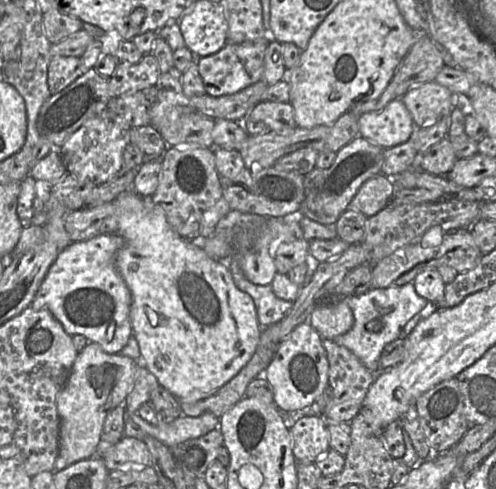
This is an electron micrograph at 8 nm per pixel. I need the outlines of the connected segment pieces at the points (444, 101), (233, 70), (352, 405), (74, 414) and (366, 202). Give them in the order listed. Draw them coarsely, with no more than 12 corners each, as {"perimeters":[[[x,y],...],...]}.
{"perimeters":[[[435,81],[410,88],[401,100],[413,129],[454,108],[452,92]],[[266,38],[196,58],[206,94],[262,80]],[[323,339],[333,398],[327,422],[350,423],[376,374]],[[89,341],[56,398],[55,471],[95,457],[140,363]],[[380,173],[361,185],[347,209],[369,218],[392,200],[395,183]]]}

